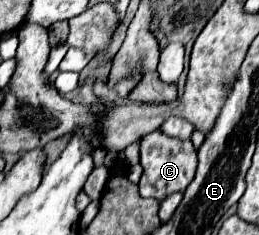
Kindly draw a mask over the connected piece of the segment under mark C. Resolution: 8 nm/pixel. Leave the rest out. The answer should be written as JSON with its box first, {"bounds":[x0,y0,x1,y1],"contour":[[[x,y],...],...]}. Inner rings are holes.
{"bounds":[139,130,197,200],"contour":[[[155,130],[141,138],[141,166],[143,166],[143,174],[139,180],[139,194],[143,198],[163,200],[165,196],[183,192],[189,186],[197,168],[197,150],[193,148],[191,140],[169,138],[167,134]]]}

